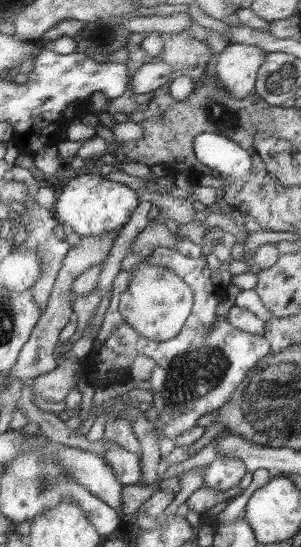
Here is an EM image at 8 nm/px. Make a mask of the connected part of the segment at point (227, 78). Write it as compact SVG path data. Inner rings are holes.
M238 43L227 45L219 53L215 64L221 87L237 100L255 93L258 70L266 54L267 52L256 46Z

